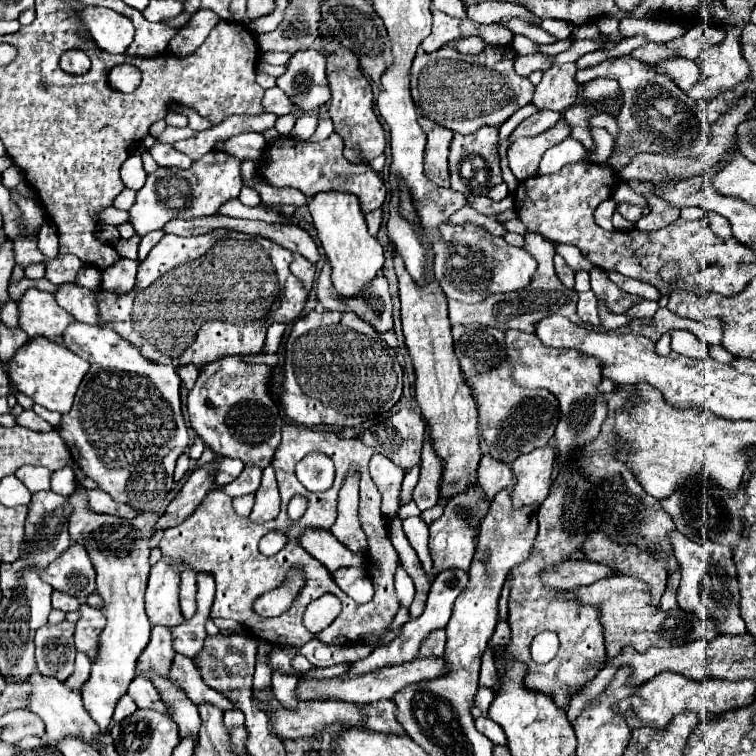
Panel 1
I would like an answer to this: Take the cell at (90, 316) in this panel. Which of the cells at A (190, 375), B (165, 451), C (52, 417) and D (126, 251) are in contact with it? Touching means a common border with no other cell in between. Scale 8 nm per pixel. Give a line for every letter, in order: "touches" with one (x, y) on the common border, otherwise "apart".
A: apart
B: touches (89, 324)
C: apart
D: apart

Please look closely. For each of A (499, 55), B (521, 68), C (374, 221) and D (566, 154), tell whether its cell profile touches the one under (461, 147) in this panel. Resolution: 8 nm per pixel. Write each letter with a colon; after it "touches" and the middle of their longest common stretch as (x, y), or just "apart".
A: touches (477, 130)
B: apart
C: apart
D: apart

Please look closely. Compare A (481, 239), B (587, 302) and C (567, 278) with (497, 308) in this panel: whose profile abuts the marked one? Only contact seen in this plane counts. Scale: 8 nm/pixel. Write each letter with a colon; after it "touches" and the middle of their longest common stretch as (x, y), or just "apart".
A: touches (503, 292)
B: touches (576, 308)
C: touches (557, 275)

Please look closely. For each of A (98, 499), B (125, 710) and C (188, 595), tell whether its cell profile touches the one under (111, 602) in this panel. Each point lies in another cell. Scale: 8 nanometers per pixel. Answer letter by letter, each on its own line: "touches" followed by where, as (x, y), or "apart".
A: touches (104, 513)
B: touches (116, 705)
C: apart

